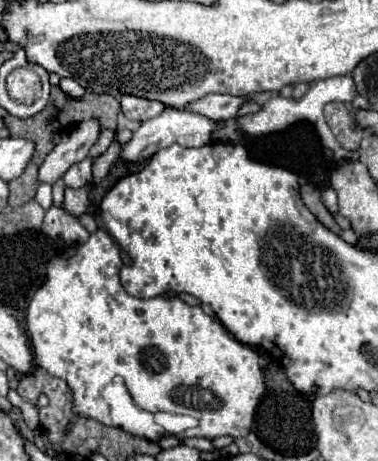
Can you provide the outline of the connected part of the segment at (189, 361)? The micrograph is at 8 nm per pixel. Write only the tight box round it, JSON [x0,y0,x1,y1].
[27,230,265,440]

